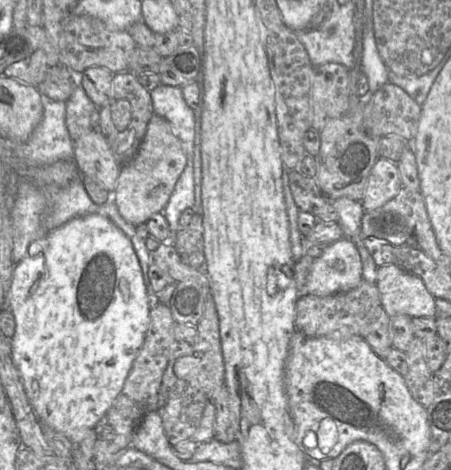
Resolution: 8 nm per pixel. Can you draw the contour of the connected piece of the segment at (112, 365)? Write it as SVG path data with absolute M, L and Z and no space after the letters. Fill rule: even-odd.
M90 214L69 220L49 232L42 240L32 243L28 255L16 263L10 288L10 310L13 312L16 322L15 334L11 338L13 361L23 380L27 398L40 422L66 437L70 437L71 432L77 429L94 428L96 423L107 415L120 393L132 364L144 343L150 322L151 309L143 274L131 241L117 226L101 215Z

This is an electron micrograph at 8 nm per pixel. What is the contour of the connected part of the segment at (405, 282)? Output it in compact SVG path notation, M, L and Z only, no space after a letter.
M388 264L378 267L376 286L381 305L389 317L435 317L435 297L420 277L401 267Z

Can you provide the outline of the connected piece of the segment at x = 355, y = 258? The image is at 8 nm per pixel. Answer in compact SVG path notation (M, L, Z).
M342 238L317 257L306 281L307 294L326 296L349 291L363 280L362 261L356 244Z

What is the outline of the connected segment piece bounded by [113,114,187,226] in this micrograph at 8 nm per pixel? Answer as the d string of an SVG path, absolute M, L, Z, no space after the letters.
M153 114L138 152L121 167L113 192L113 201L123 219L137 226L146 223L153 214L162 213L186 163L183 146L170 123L165 118Z

